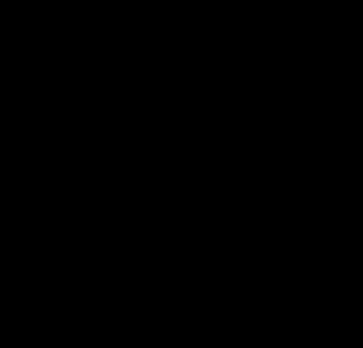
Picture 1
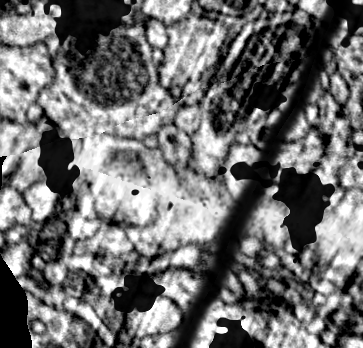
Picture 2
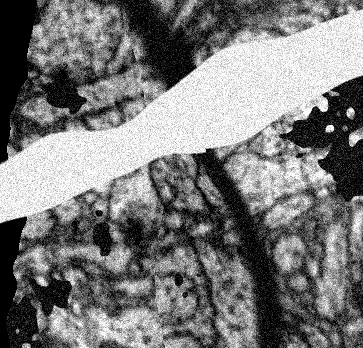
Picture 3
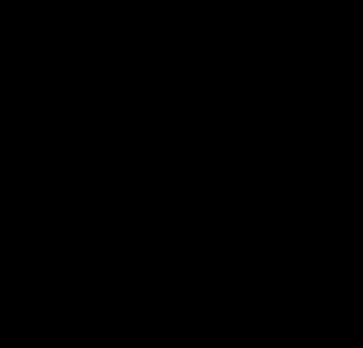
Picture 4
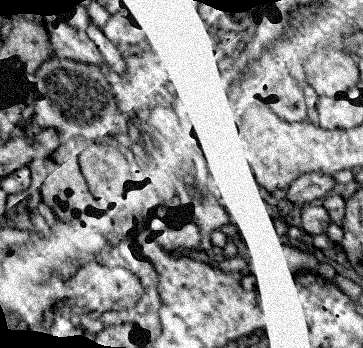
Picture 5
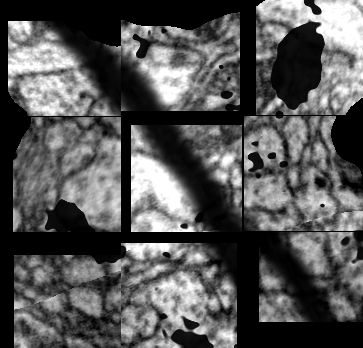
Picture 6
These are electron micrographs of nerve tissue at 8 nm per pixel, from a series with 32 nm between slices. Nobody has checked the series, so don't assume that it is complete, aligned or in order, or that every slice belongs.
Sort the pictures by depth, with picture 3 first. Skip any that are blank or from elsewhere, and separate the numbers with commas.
3, 5, 2, 6

